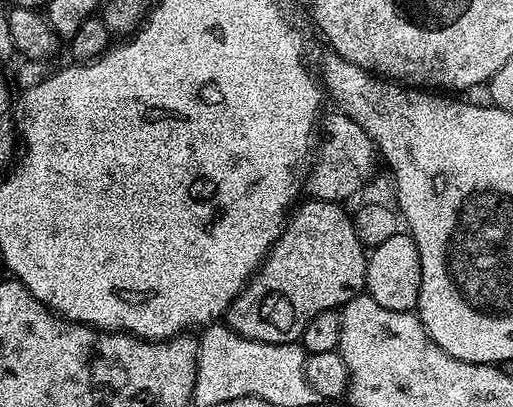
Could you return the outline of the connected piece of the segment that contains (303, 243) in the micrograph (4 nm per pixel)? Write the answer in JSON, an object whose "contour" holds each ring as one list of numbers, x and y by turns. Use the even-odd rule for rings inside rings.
{"contour":[[306,198,304,201,298,202,294,206,290,216,285,220,285,228,281,231,281,236,277,238,269,254,265,256,261,262,261,270,254,273,249,279,249,284,241,290,239,297,235,297,235,301,231,304,227,312,227,325,235,333,239,333,248,339,255,341,267,341,268,343,295,343,300,340,303,329,307,329,307,325,311,321,311,317,315,317,324,311,336,311,351,302,351,300,365,291,365,260,367,258,367,248,361,244,359,237,355,233,355,225,353,224,353,216,346,208,339,203,328,203,327,201,319,201,318,199]]}

